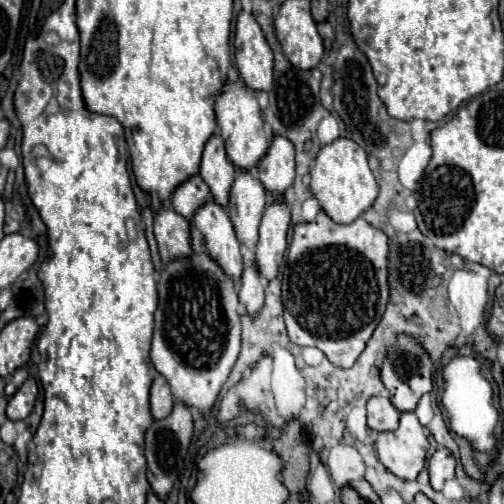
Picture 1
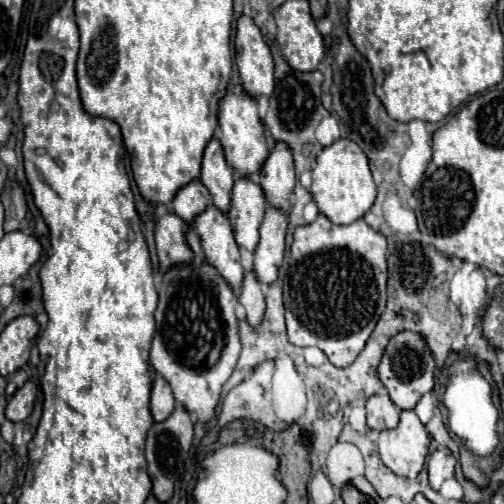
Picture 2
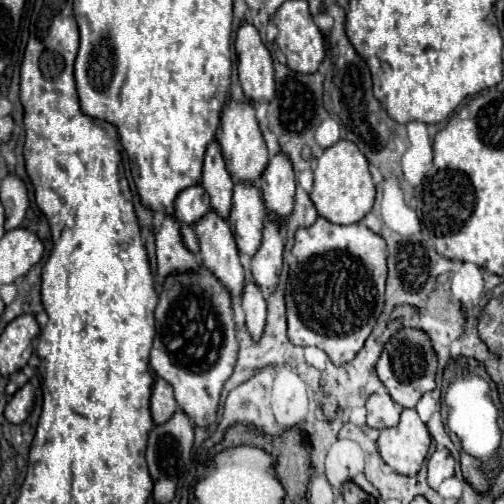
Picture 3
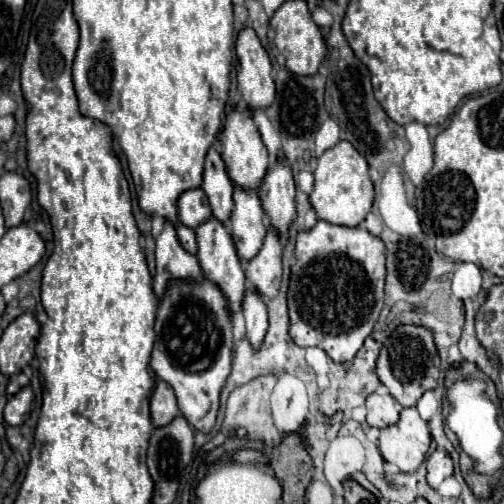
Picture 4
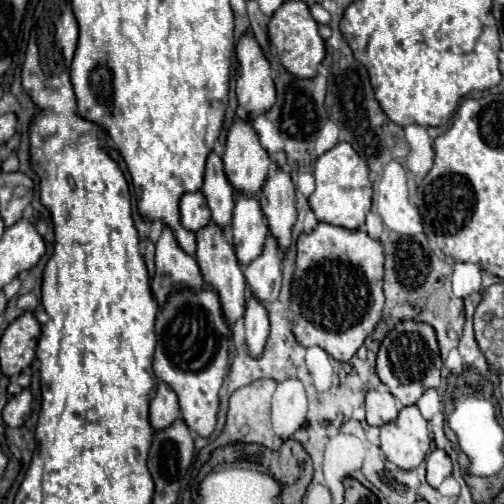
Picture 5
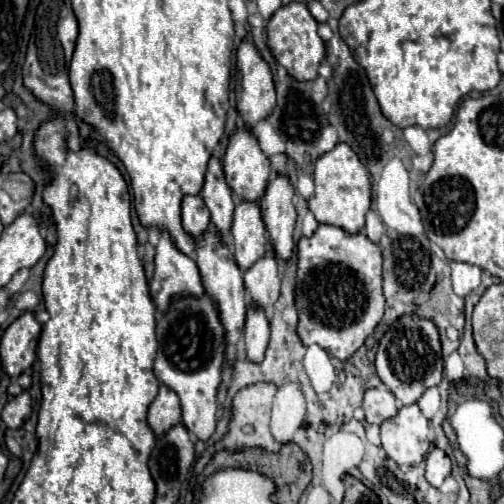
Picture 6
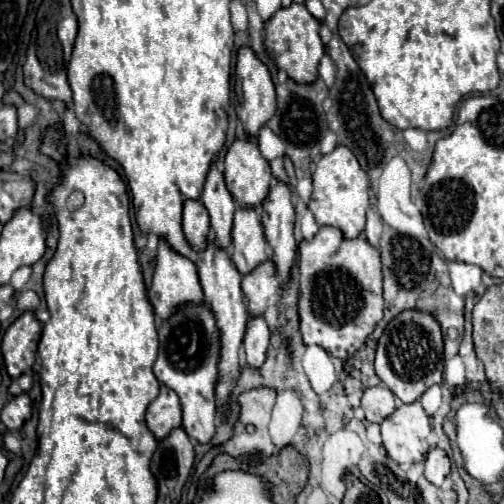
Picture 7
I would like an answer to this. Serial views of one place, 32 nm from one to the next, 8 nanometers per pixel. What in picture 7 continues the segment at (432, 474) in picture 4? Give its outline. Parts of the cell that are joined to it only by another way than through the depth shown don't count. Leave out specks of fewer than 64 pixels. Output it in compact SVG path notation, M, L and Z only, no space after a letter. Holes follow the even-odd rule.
M434 448L428 452L426 456L426 468L424 468L424 476L440 486L444 482L444 478L450 474L450 458L446 456L446 452L442 448Z

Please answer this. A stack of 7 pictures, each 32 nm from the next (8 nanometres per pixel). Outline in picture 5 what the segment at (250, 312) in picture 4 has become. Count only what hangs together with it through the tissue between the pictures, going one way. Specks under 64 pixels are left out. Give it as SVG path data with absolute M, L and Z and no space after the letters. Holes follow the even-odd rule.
M248 298L246 312L244 312L244 326L246 326L246 346L248 354L252 358L260 358L262 350L268 340L268 312L266 308L260 308L260 304L252 304L252 298Z

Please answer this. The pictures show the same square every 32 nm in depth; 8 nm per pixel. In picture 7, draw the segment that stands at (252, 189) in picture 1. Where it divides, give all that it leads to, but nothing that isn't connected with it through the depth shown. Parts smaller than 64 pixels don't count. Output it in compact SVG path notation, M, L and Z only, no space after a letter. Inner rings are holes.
M238 208L232 228L232 262L236 270L246 276L260 264L268 262L268 244L256 210Z

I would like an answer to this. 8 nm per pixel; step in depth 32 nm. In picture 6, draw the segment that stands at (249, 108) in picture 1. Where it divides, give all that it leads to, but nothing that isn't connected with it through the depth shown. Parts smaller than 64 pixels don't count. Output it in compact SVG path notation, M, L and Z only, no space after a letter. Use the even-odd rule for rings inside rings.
M240 128L230 136L224 156L224 176L238 200L258 202L264 196L270 182L270 160L248 128Z

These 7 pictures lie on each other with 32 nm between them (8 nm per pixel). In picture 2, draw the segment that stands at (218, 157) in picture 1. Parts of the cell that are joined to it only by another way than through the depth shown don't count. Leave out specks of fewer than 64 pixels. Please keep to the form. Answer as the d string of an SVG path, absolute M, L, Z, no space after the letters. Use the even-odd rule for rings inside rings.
M212 138L206 146L200 180L208 188L208 192L212 196L212 204L220 212L226 214L230 208L230 192L234 186L234 172L226 164L224 150L222 150L222 144L218 138Z

